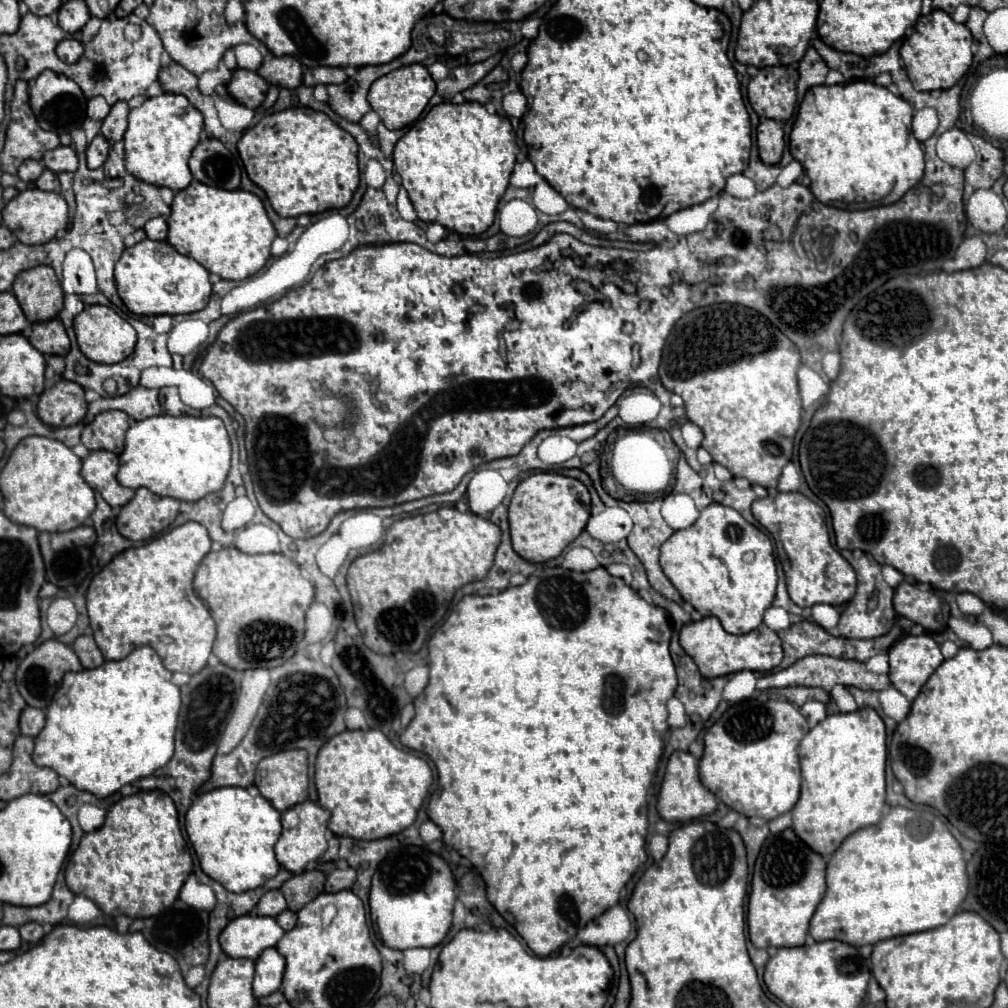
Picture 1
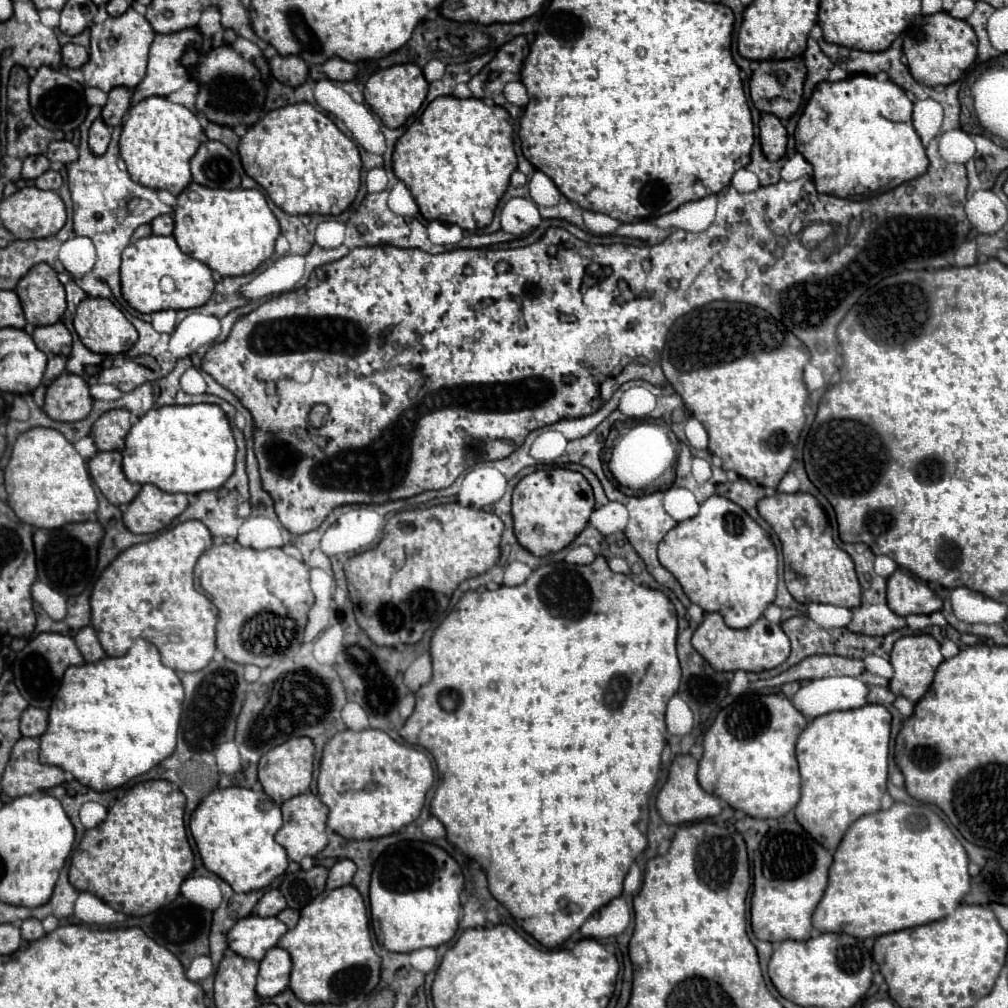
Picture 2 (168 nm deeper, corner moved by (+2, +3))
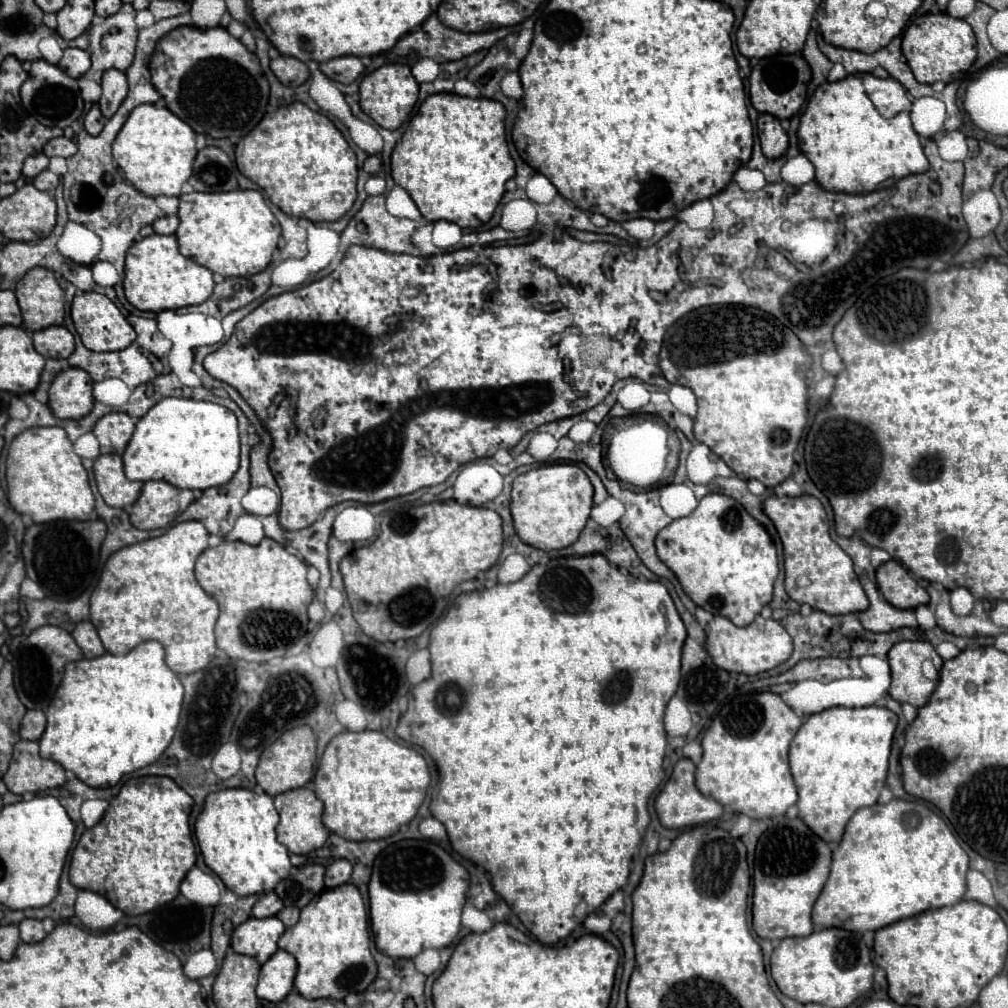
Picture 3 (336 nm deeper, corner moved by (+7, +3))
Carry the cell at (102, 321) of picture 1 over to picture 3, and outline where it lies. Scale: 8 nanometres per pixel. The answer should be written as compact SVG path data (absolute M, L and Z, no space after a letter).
M87 291L87 293L77 293L73 303L71 303L71 317L75 323L75 329L83 341L83 345L87 349L93 351L117 351L117 349L125 349L135 341L135 329L129 325L129 321L123 317L123 313L117 309L117 305L95 291Z

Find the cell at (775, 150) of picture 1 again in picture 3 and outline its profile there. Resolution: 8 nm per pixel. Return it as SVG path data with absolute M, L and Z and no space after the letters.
M765 113L757 119L757 129L759 129L759 141L765 157L781 157L785 155L789 147L789 137L785 129L781 127L779 119Z

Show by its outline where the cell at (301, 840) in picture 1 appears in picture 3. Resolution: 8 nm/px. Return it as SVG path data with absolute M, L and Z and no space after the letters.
M299 787L299 789L291 789L285 793L279 793L275 797L275 807L279 811L280 821L277 825L277 839L291 851L297 855L307 855L315 849L319 849L325 841L329 831L325 829L325 825L321 823L321 815L323 815L323 803L315 797L315 793L307 787Z

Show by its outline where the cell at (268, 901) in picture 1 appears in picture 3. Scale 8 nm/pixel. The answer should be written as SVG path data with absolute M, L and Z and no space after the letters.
M265 893L253 907L253 917L273 917L283 909L283 901L275 893Z

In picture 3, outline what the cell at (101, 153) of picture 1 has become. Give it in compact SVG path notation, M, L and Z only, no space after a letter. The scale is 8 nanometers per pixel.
M95 103L95 105L89 109L87 117L85 117L85 129L87 129L89 133L97 135L97 133L101 133L101 129L103 129L105 121L107 121L107 119L103 117L103 113L99 111L99 105Z

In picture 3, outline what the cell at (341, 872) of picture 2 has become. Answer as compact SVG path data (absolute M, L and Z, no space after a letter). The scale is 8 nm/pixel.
M335 859L329 867L327 867L327 875L325 875L325 885L331 887L339 887L343 883L349 881L351 877L351 863L347 859Z

